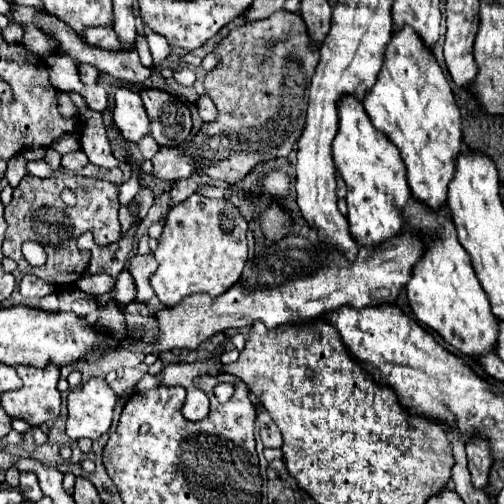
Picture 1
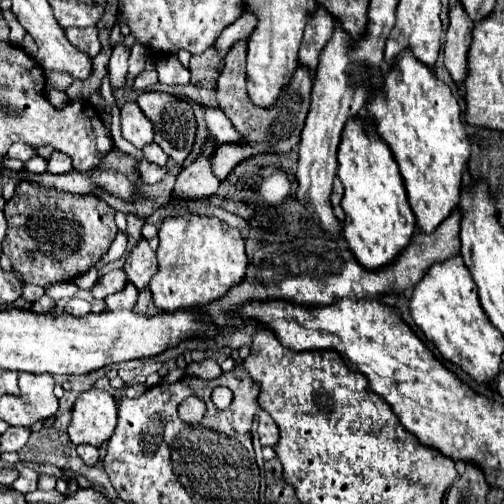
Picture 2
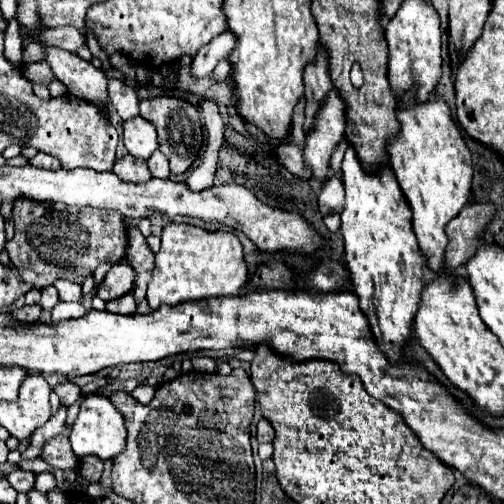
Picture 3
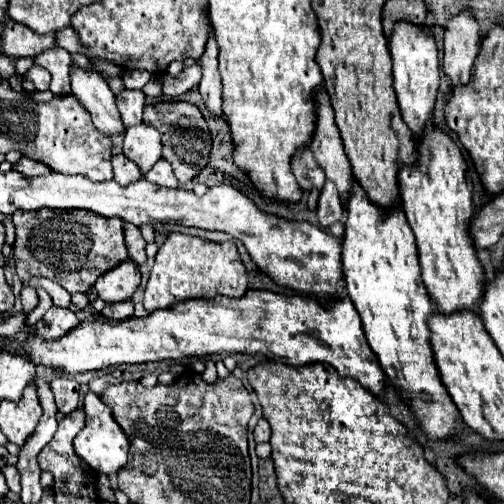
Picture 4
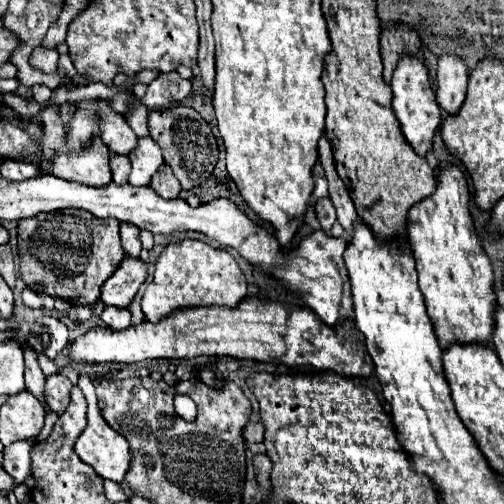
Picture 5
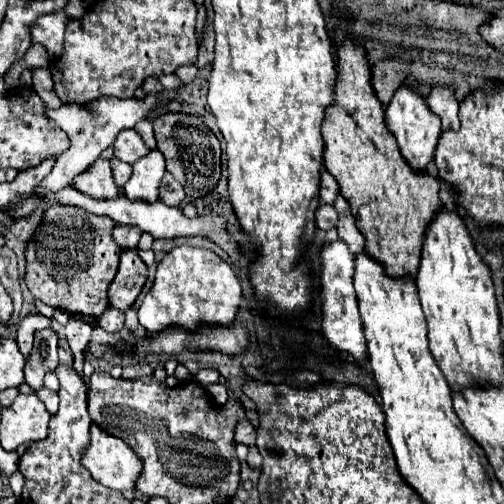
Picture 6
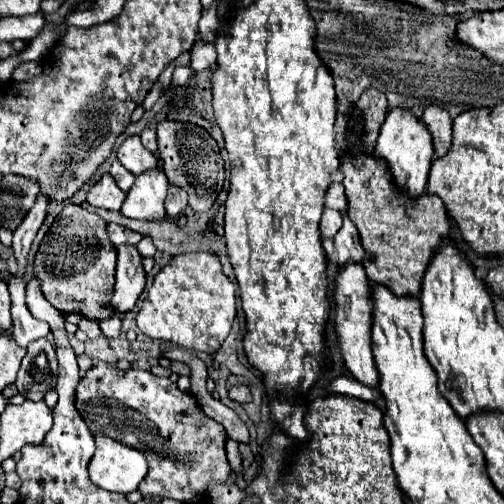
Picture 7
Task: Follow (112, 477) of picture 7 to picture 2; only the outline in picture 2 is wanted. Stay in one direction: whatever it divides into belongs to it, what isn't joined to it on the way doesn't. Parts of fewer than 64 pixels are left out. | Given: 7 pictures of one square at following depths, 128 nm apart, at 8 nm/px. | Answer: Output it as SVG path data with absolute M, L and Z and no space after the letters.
M90 388L76 398L72 422L68 426L72 444L92 444L100 448L112 434L118 422L116 402L112 394L100 388Z

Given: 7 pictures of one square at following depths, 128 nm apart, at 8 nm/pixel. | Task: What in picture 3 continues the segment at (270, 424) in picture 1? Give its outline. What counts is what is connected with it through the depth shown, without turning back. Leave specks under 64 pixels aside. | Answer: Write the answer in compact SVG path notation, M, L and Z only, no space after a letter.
M262 418L262 420L258 422L256 438L258 438L258 442L272 442L272 440L274 440L274 428L270 426L270 422L268 422L266 418Z

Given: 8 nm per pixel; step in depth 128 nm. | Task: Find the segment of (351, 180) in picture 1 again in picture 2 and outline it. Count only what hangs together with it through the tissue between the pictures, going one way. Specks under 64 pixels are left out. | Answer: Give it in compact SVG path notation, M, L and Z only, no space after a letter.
M348 120L338 148L338 162L338 178L344 184L344 198L340 206L346 214L342 236L358 264L374 272L392 264L408 248L414 236L416 218L408 204L406 188L392 152L384 140L378 140L378 134L366 124L366 120Z

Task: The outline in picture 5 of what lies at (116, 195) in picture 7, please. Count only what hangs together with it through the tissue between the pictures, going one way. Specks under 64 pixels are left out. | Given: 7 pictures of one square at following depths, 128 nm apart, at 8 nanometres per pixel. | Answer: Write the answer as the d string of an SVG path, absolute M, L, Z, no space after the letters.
M102 140L96 144L96 148L92 148L92 152L80 152L80 156L68 156L68 152L62 150L62 154L56 156L56 164L52 164L52 174L94 188L106 186L112 182L108 152L110 150Z

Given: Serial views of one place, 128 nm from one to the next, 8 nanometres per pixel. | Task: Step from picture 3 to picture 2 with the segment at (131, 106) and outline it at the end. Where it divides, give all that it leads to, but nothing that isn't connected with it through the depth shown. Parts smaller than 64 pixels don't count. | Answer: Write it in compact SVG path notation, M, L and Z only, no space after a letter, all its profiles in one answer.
M116 46L116 50L114 50L112 56L110 56L110 62L108 62L108 76L110 76L112 90L122 90L122 88L126 86L128 56L130 56L130 50L126 50L124 46Z

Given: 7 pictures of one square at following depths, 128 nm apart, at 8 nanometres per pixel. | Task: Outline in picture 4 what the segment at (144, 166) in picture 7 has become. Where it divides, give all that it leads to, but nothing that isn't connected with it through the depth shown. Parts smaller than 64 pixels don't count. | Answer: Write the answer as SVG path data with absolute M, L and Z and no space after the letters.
M74 68L72 74L72 94L88 108L92 114L92 122L104 136L122 134L126 128L120 120L120 112L116 108L116 96L108 88L106 80L84 68Z

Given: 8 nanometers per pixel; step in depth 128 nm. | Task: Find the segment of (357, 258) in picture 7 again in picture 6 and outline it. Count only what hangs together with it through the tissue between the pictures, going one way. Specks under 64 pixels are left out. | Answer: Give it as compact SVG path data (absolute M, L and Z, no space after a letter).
M338 196L334 208L340 214L340 220L338 220L338 226L336 226L340 240L348 244L352 254L362 254L364 252L364 238L362 238L362 234L356 228L356 220L352 220L350 204L344 200L344 196Z

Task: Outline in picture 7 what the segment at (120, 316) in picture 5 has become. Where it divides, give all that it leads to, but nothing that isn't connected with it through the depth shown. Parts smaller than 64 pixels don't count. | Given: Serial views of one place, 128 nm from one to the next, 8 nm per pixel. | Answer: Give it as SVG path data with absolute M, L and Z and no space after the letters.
M114 314L108 320L100 320L98 324L100 324L100 330L106 338L118 338L120 336L120 318L118 318L118 314Z

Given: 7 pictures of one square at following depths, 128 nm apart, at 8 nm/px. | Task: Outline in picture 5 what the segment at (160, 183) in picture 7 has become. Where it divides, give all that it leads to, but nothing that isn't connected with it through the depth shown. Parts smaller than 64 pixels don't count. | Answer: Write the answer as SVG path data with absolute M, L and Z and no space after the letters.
M140 138L136 152L130 152L132 174L128 176L128 184L132 186L148 186L156 170L164 164L162 150L152 138Z

